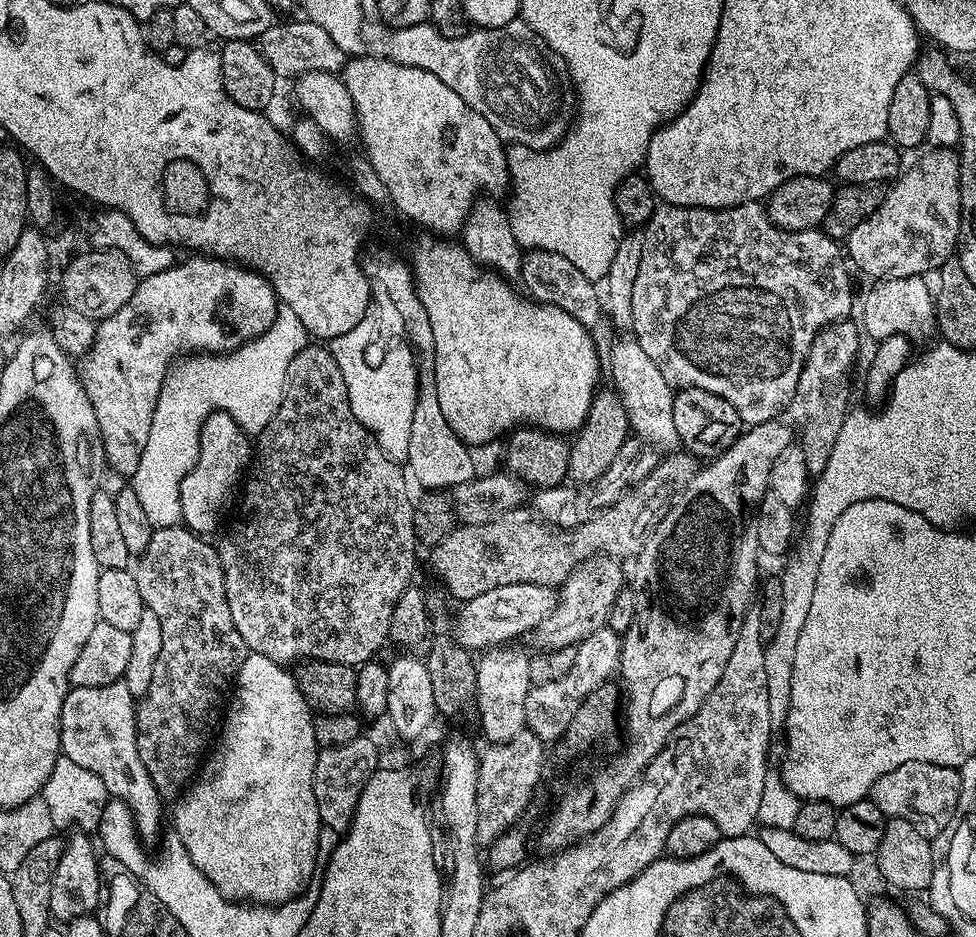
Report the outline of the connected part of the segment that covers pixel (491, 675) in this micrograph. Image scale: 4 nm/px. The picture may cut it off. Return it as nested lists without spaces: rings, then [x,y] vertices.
[[[493,646],[483,653],[476,665],[476,706],[480,712],[480,728],[488,744],[510,742],[514,734],[525,731],[526,694],[532,684],[528,656],[511,652],[508,646]]]

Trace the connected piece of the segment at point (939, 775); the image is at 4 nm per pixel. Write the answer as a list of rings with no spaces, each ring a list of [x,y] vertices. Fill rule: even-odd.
[[[906,762],[874,782],[870,799],[884,816],[910,822],[925,836],[933,838],[957,819],[959,794],[960,774],[957,769],[930,762]]]

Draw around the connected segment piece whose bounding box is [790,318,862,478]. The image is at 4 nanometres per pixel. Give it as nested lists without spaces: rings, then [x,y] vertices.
[[[845,318],[828,324],[814,338],[802,366],[802,374],[798,374],[798,390],[790,405],[791,419],[798,425],[798,443],[806,458],[809,477],[812,478],[819,478],[822,470],[826,470],[830,450],[834,450],[834,442],[838,442],[838,430],[842,430],[844,417],[850,411],[847,380],[862,341],[857,325],[855,328],[850,321]]]

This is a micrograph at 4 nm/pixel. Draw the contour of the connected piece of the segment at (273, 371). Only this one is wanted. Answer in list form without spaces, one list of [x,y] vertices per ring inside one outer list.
[[[280,306],[277,307],[271,326],[261,336],[248,340],[242,347],[223,354],[188,354],[169,367],[162,382],[162,390],[158,394],[158,402],[154,406],[154,422],[150,422],[150,435],[146,438],[142,459],[138,462],[138,470],[134,470],[130,478],[130,486],[134,494],[138,494],[138,503],[145,508],[153,526],[169,528],[171,524],[181,523],[180,483],[198,458],[200,431],[208,415],[211,412],[225,412],[230,414],[230,418],[234,418],[234,422],[238,422],[243,432],[259,434],[268,425],[270,418],[278,414],[278,406],[284,393],[286,366],[290,366],[290,358],[294,358],[294,354],[298,354],[298,350],[305,346],[306,333],[302,322],[298,322],[298,314]]]

